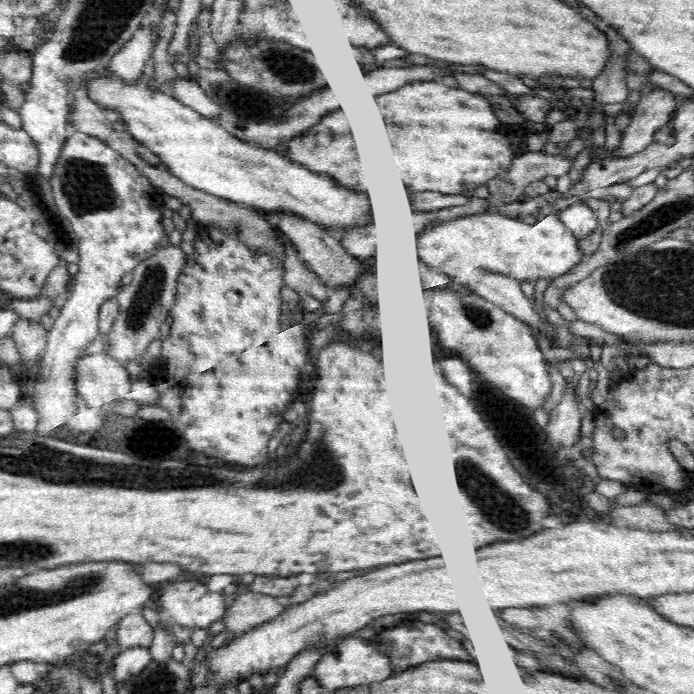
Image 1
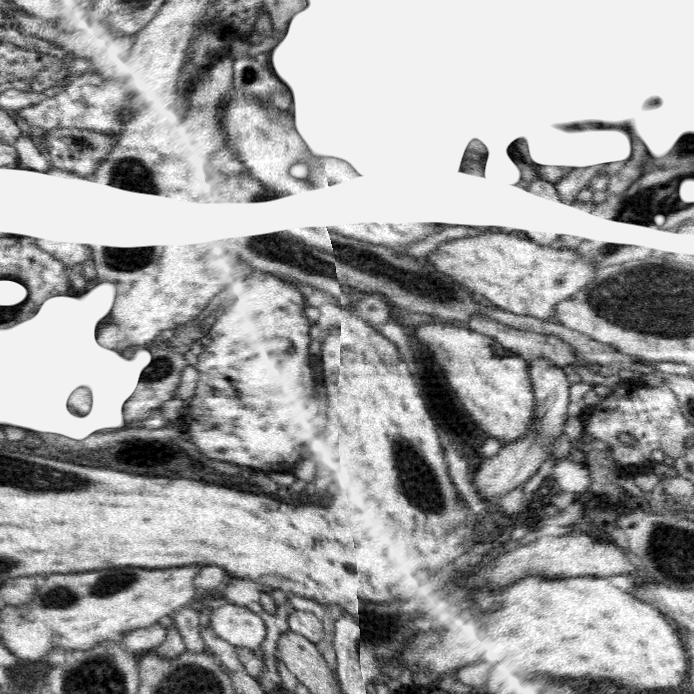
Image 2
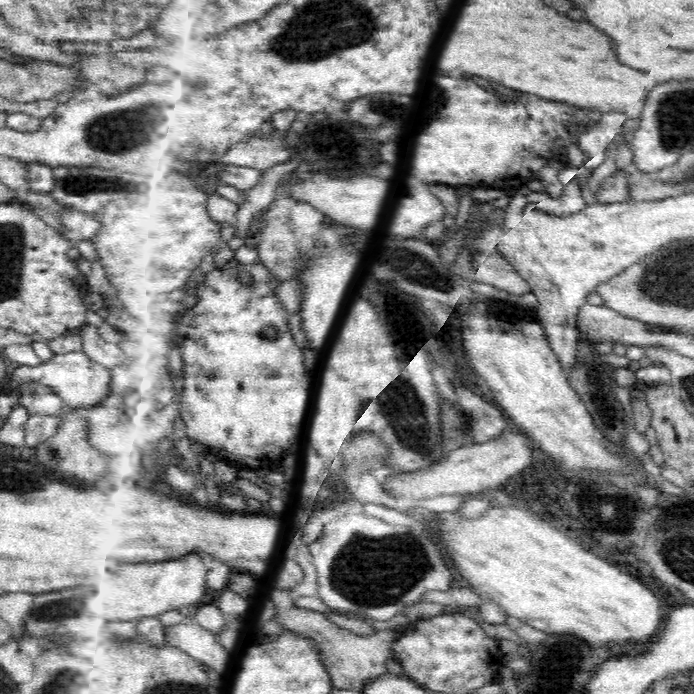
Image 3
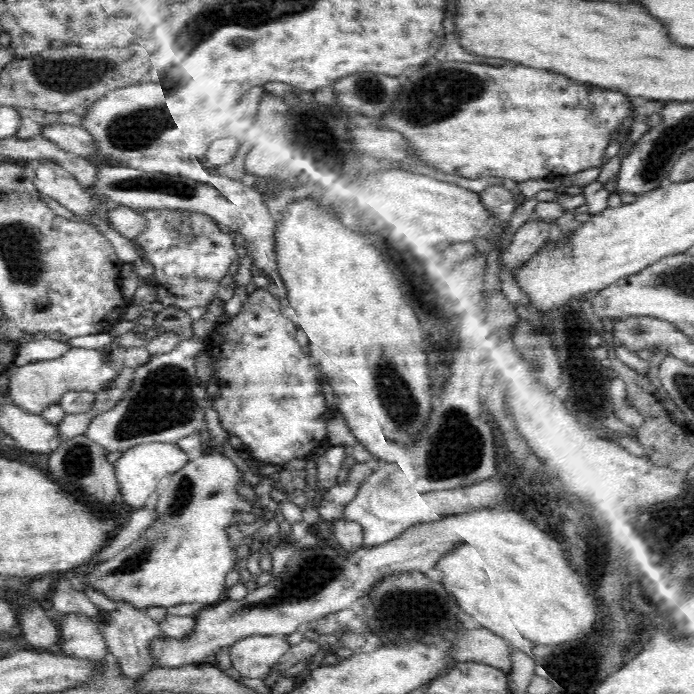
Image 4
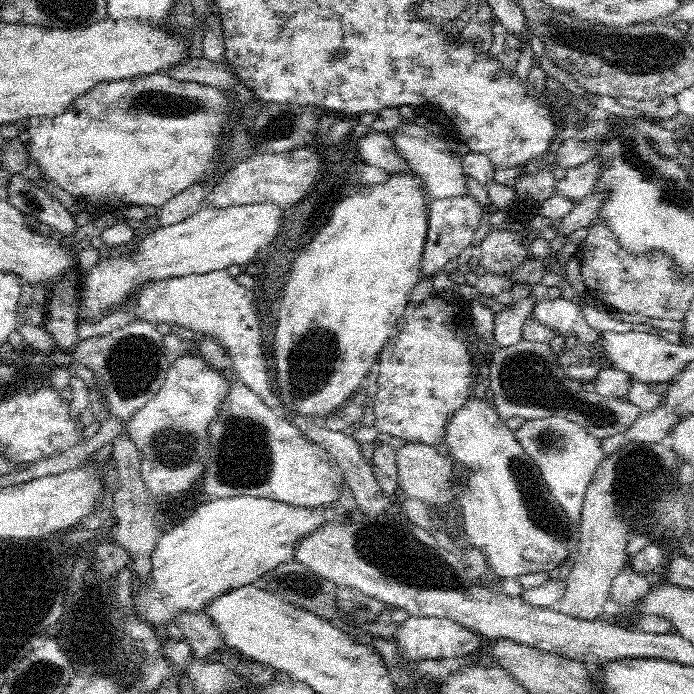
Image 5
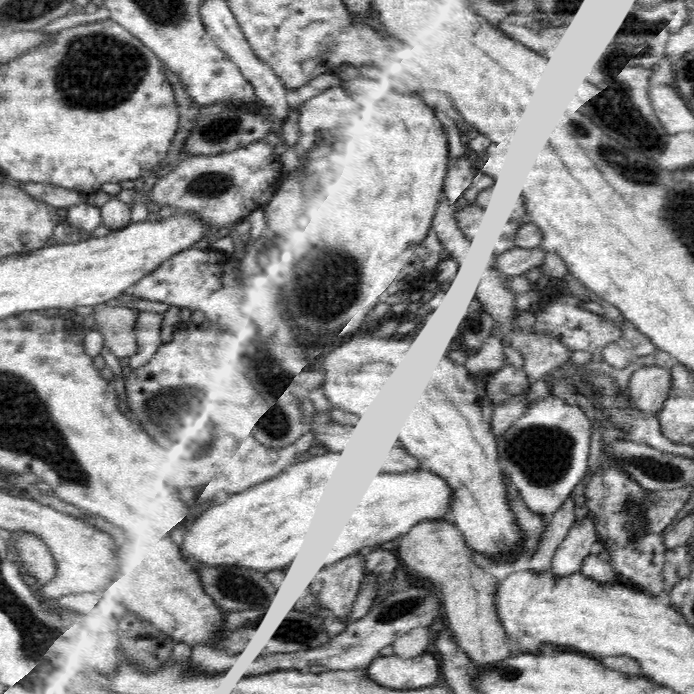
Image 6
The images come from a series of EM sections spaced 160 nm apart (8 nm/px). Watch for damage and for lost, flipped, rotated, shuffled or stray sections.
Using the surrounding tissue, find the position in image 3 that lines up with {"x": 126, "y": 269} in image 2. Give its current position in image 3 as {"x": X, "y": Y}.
{"x": 111, "y": 243}

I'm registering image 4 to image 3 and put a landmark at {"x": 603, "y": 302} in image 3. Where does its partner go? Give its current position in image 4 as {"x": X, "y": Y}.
{"x": 581, "y": 308}

